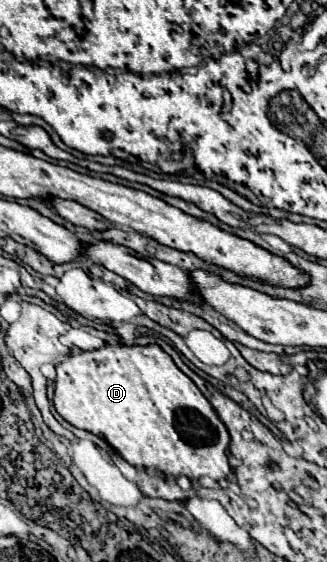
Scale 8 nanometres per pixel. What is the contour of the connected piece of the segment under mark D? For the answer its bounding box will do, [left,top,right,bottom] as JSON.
[54,344,232,482]

